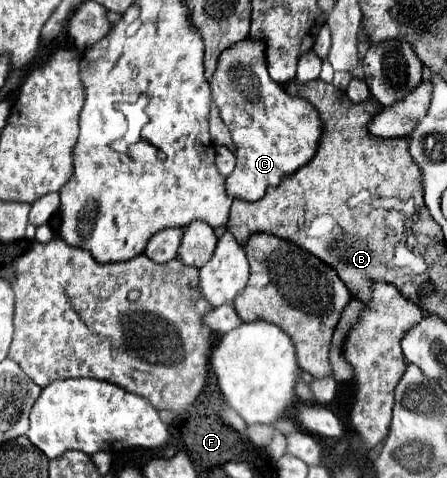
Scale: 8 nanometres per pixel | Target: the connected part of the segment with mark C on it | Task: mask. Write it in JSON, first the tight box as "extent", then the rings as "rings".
{"extent":[209,38,321,200],"rings":[[[245,38],[223,50],[209,80],[213,102],[237,146],[237,166],[227,178],[227,194],[241,200],[259,200],[267,186],[277,186],[285,174],[307,164],[321,136],[321,120],[315,108],[301,98],[289,96],[267,72],[265,42]]]}

